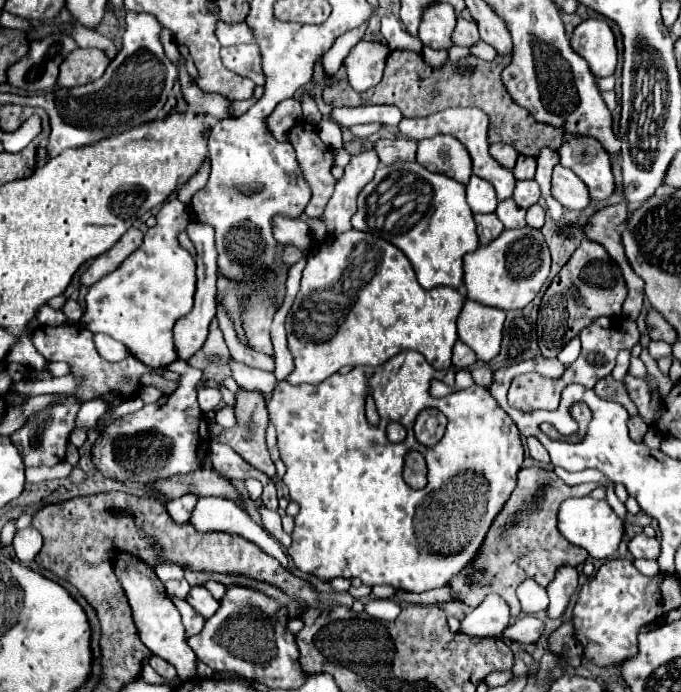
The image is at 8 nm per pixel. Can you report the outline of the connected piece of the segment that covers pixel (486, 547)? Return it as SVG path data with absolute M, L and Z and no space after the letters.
M543 468L519 470L517 488L505 502L503 510L497 514L475 558L447 584L451 590L451 596L455 600L461 600L469 608L475 608L487 594L499 594L509 604L511 616L517 618L521 612L521 604L515 594L519 582L533 578L535 582L539 582L539 586L547 588L559 566L567 564L567 566L577 568L587 560L589 554L583 548L569 544L559 534L557 510L563 500L573 498L573 496L587 496L599 486L605 488L607 484L591 482L591 484L567 486L551 470L543 470Z

